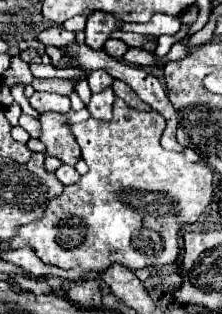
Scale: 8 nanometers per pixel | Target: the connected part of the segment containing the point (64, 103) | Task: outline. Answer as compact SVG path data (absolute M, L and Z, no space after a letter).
M34 92L30 98L30 106L44 114L44 112L68 112L70 110L70 98L62 94L50 94L50 92Z

